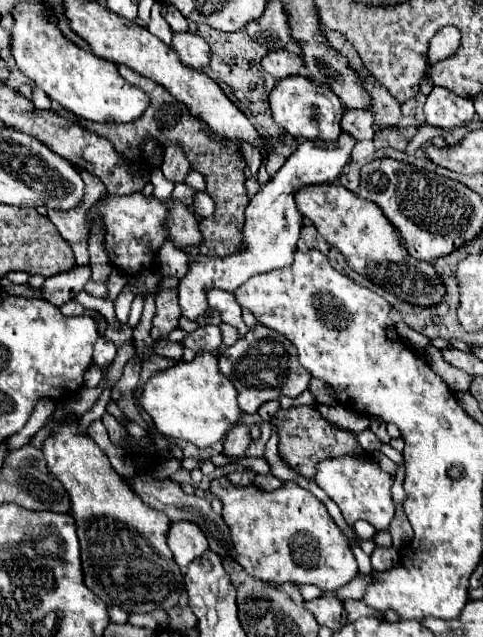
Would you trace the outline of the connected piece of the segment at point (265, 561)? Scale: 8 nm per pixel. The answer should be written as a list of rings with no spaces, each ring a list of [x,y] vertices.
[[[216,477],[210,481],[208,489],[216,499],[222,501],[222,519],[230,529],[232,543],[234,543],[234,559],[240,563],[240,567],[262,581],[268,583],[312,583],[320,587],[322,591],[336,591],[352,581],[352,577],[358,573],[358,565],[354,559],[354,553],[348,545],[348,539],[338,529],[338,525],[332,521],[332,517],[326,511],[326,505],[318,501],[310,491],[298,487],[292,481],[286,481],[276,491],[262,491],[256,485],[238,487],[232,485],[226,477]]]

